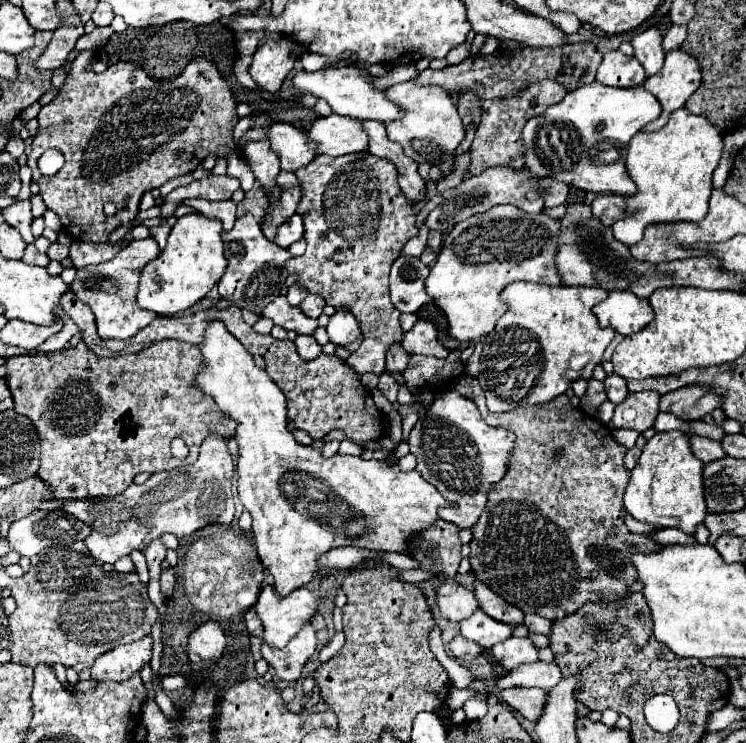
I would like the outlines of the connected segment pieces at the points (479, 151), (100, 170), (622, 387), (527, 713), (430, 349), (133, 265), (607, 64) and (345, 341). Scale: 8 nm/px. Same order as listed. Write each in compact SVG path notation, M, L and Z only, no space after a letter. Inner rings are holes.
M552 80L530 84L520 94L522 96L508 98L508 100L486 100L484 102L484 116L482 116L482 122L476 130L472 150L469 150L471 165L468 171L471 174L480 174L482 170L486 170L490 166L498 166L498 164L506 164L506 166L512 164L512 168L522 168L524 166L522 128L524 128L526 120L532 116L544 114L548 106L558 104L566 96L564 88Z
M80 52L80 56L72 62L72 70L58 96L50 104L42 106L38 114L40 128L32 142L28 166L32 168L32 178L38 182L40 196L44 198L48 210L58 214L62 232L82 242L108 242L116 228L126 226L136 218L144 192L162 188L168 180L194 172L210 154L228 158L230 152L236 152L232 130L238 122L238 114L232 90L210 60L192 60L180 76L168 82L152 80L138 64L132 62L116 62L102 74L86 70L84 64L90 62L92 52ZM48 148L58 148L66 158L66 164L54 176L42 176L38 170L38 158ZM106 202L114 202L118 206L116 216L108 218L102 212Z
M616 374L608 376L608 378L604 380L604 384L606 384L608 400L610 400L612 404L620 404L620 402L630 394L630 392L628 392L628 386L626 386L626 380L620 378L620 376L616 376Z
M510 688L500 692L500 700L518 710L526 720L538 722L544 712L548 692L540 688Z
M418 320L414 328L404 334L402 348L410 354L424 354L424 356L438 356L438 358L446 358L450 354L450 350L440 344L436 326L428 320Z
M154 238L132 240L124 250L120 250L106 264L88 266L88 268L82 268L78 272L76 282L72 282L72 290L76 292L76 296L80 296L80 300L84 300L86 304L90 304L90 308L92 308L92 312L96 316L98 334L104 340L106 338L128 340L128 338L136 336L136 332L140 328L148 326L156 318L154 312L144 310L144 308L140 308L136 304L136 292L138 292L138 284L140 284L140 272L144 270L144 264L148 264L156 256L160 256L160 246L158 246L158 242Z
M620 50L606 52L604 60L598 68L598 82L606 86L624 86L634 88L642 86L646 80L646 72L642 64L634 56L624 56Z
M338 310L330 318L330 324L326 326L326 330L328 330L330 340L334 344L340 344L340 346L352 344L362 334L360 326L358 326L358 320L350 312L346 312L346 310Z

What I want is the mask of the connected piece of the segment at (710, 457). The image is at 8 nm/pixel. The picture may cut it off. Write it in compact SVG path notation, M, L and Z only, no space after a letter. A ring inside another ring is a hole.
M692 436L692 452L704 464L720 460L720 458L726 456L726 452L724 452L720 442L710 440L710 438L702 438L702 436Z

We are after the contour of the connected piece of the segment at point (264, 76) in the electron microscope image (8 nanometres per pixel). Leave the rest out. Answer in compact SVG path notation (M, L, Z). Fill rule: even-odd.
M290 38L268 40L258 46L256 54L252 56L250 76L268 92L278 92L284 78L294 68L298 56L304 54L304 48Z

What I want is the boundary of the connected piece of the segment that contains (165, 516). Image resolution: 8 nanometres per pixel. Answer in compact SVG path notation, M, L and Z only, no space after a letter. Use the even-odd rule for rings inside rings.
M208 436L192 466L154 474L144 484L130 484L126 492L112 498L62 502L62 512L76 516L92 528L86 546L96 560L102 564L116 564L122 556L128 556L134 550L142 552L152 540L158 540L166 532L184 538L208 524L230 524L234 518L234 470L236 464L228 452L226 438Z

